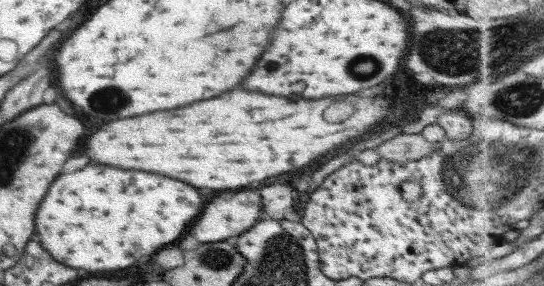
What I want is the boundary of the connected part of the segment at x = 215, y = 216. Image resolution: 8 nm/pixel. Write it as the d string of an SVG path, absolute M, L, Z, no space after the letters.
M245 190L245 192L235 192L235 194L221 194L209 200L203 208L203 214L191 228L191 236L195 236L199 242L216 243L226 241L227 238L236 238L253 227L257 221L263 218L263 204L261 196L257 192Z

